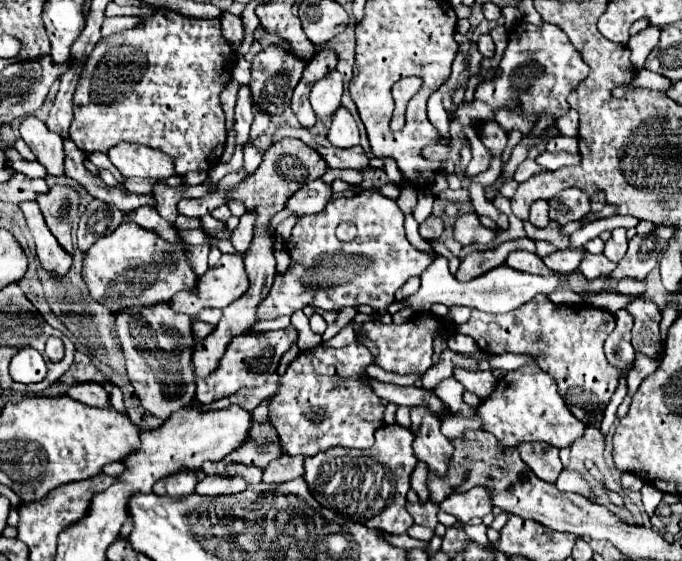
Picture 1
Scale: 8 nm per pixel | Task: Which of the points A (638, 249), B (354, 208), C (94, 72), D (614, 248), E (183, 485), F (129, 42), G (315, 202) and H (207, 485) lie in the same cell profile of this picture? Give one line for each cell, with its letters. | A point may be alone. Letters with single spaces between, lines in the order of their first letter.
A
B
C F
D
E
G
H

